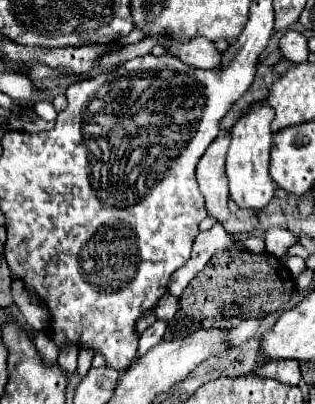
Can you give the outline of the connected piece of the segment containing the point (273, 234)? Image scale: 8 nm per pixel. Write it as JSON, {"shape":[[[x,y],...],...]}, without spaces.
{"shape":[[[268,228],[266,232],[266,252],[280,258],[290,246],[298,244],[298,236],[290,230],[282,228]]]}

